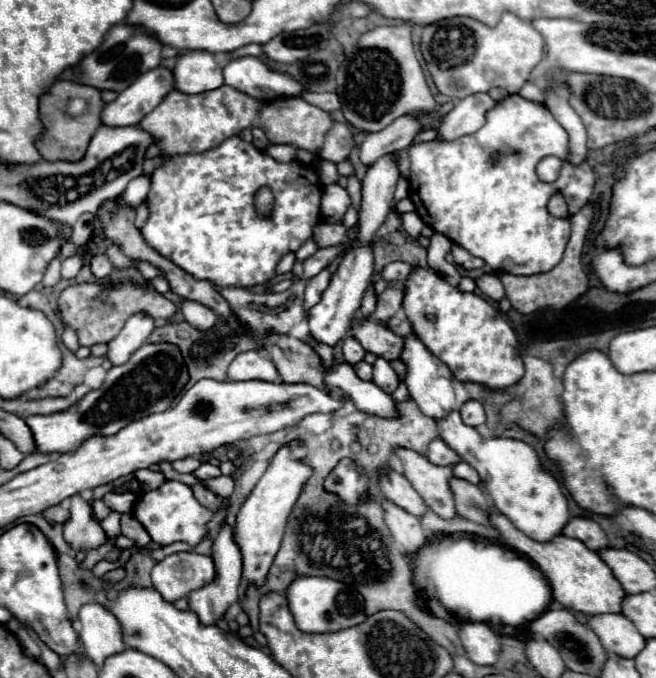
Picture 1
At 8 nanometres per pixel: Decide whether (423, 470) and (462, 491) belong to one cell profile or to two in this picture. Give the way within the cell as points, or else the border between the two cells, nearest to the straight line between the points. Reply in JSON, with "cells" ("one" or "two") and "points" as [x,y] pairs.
{"cells":"two","points":[[453,476],[452,478],[449,478],[449,486],[452,490],[453,500],[455,503],[457,514]]}

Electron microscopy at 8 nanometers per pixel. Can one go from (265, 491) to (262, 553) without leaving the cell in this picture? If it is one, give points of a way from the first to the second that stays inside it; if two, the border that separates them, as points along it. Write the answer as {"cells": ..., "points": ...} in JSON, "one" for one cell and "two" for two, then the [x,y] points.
{"cells":"one","points":[[262,549]]}

